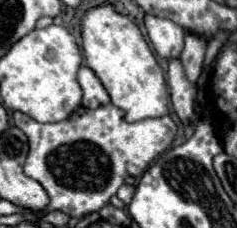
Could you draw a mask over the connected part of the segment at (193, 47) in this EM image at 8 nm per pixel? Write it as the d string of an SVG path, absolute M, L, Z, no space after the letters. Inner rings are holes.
M187 33L185 35L185 49L181 53L181 63L183 63L183 69L187 73L187 79L197 85L197 79L203 71L203 59L205 59L205 39L197 37L197 35L191 35Z

